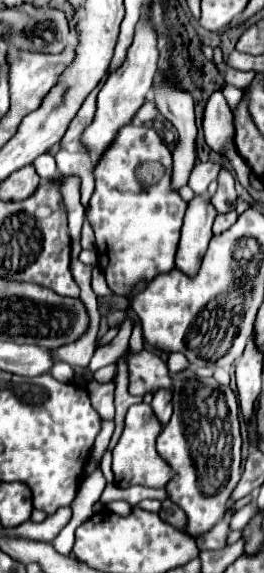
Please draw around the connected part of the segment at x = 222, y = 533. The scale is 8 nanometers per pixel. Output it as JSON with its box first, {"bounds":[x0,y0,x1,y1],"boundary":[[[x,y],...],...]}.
{"bounds":[197,515,231,549],"boundary":[[[225,515],[221,519],[221,523],[217,523],[211,531],[205,531],[203,535],[197,535],[197,547],[203,549],[223,549],[225,547],[225,537],[229,531],[229,519],[231,515]]]}

